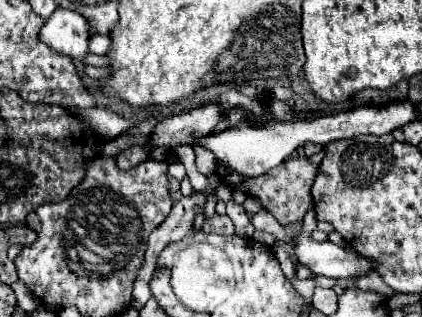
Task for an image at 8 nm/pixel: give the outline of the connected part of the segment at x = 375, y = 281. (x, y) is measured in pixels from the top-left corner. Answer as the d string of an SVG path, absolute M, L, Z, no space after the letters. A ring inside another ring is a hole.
M369 273L367 277L359 277L357 279L357 285L359 285L359 289L367 289L367 291L377 291L377 293L381 293L381 295L385 295L385 297L393 297L393 295L397 295L391 287L387 287L387 283L383 283L383 279L377 275L377 273Z

